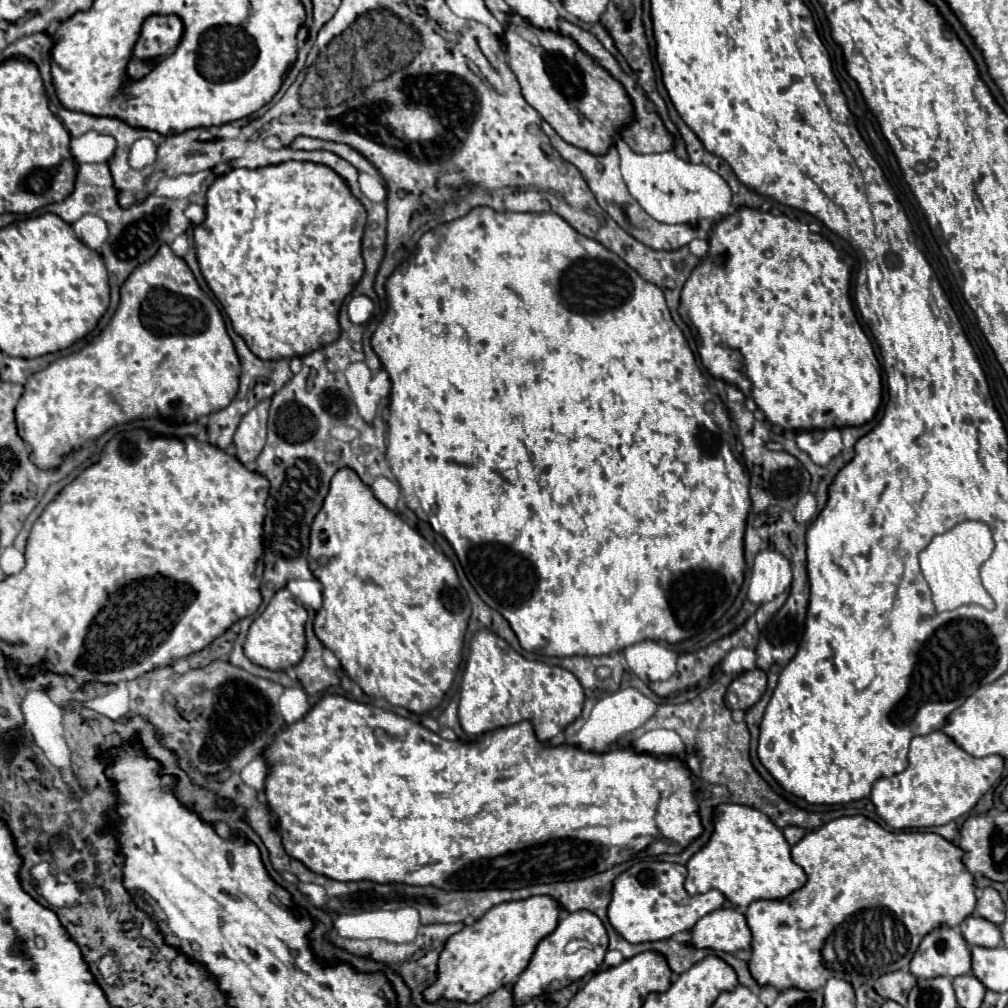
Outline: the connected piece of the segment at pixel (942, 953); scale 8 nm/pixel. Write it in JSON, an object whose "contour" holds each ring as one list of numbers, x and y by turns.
{"contour":[[937,927,925,939,921,941,919,949,915,951,911,959,911,973,917,979,933,979,933,977,959,977,971,971,971,953,967,947,967,941,961,937,959,929,951,927]]}

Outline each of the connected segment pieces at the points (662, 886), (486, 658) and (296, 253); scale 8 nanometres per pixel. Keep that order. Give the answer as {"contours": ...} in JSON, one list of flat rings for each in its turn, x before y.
{"contours":[[[653,859,637,861,629,871,621,873,613,883,613,899,607,913,615,931,629,943,669,939,675,933,691,931,701,917,723,905,725,895,717,889,703,895,689,895,683,887,685,873,685,865]],[[487,627,473,635,471,655,461,679,459,723,467,735,481,737,485,731,527,719,533,723,537,737,547,741,581,715,583,687,571,671,555,665,549,667,541,661,529,661,511,649,505,639]],[[287,161,281,165,269,165,259,169,233,169,227,175,221,175,213,181,213,185,207,189,207,205,205,205,205,221,195,227,195,249,197,249,197,261,199,269,215,293,217,301,223,305,225,313,229,315,233,329,245,339,247,347,263,361,277,361,277,359,293,359,303,357,331,341,337,341,341,335,339,327,339,309,343,305,343,299,351,293,355,283,363,275,363,257,361,257,361,237,365,229,367,213,363,205,351,195,351,189,343,177,339,177,331,167,307,163,307,161]]]}

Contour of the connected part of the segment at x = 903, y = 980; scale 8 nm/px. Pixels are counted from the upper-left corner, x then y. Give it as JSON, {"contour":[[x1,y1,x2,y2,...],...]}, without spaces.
{"contour":[[901,969,901,971,893,971,893,973,887,973,887,975,879,977,873,987,875,987,877,993,881,993,881,997,891,999,891,1001,895,1001,899,1005,905,1005,909,989,915,983,917,983,917,979,909,971]]}

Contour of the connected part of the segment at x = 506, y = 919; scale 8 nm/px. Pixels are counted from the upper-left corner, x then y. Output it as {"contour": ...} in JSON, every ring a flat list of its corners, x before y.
{"contour":[[545,895,495,905,473,925,449,937,439,957,439,977,425,989,425,999,437,1001,445,997,451,1001,477,1003,495,989,515,983,529,965,537,943,555,931,559,915,561,907,557,901]]}

